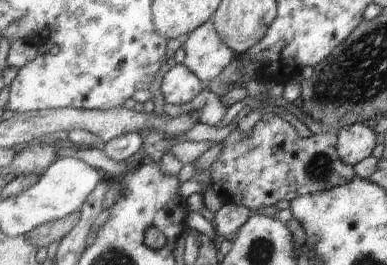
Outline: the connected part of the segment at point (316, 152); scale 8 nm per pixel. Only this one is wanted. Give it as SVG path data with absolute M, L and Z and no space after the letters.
M263 113L262 118L247 134L235 130L225 139L225 147L218 159L209 168L211 181L209 187L222 198L224 204L237 204L248 207L252 212L261 212L263 207L277 205L280 199L292 202L304 195L313 195L331 191L333 188L349 184L356 177L355 168L346 164L338 154L338 134L330 130L312 135L309 138L299 137L297 129L277 117L274 113Z

